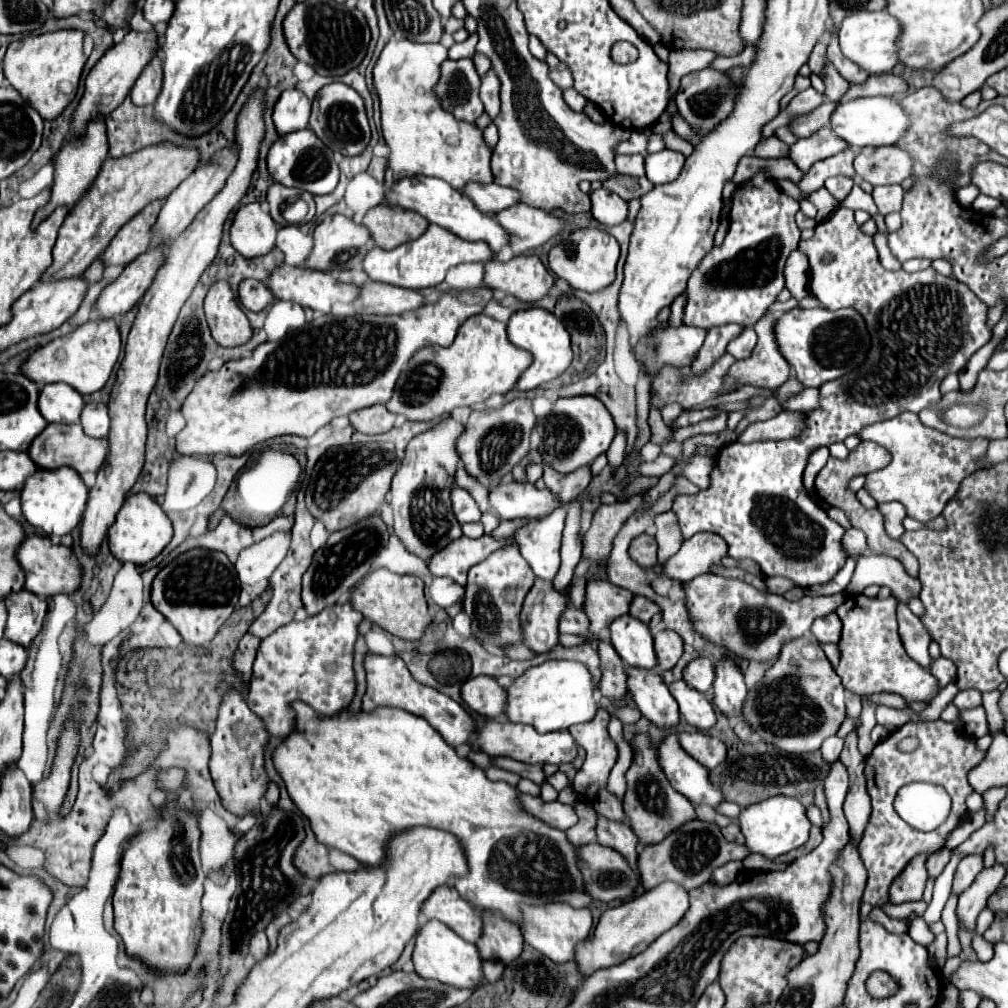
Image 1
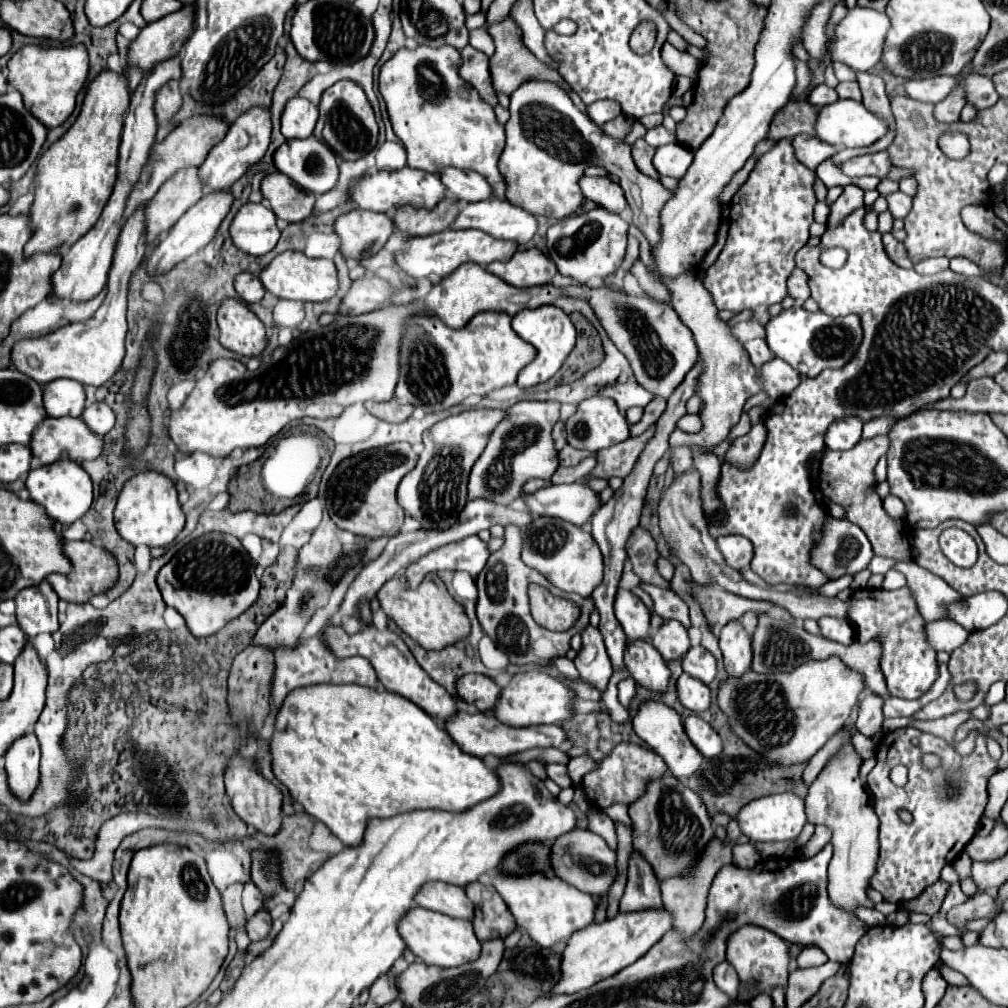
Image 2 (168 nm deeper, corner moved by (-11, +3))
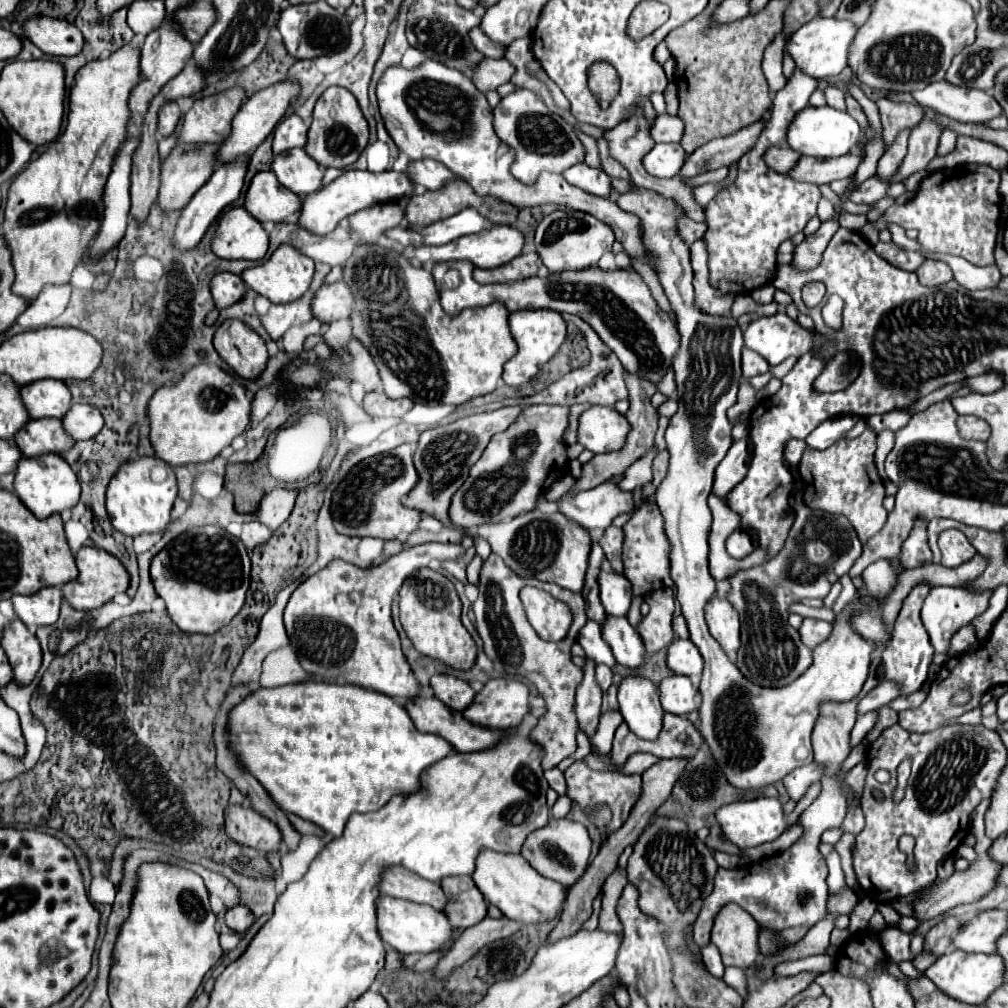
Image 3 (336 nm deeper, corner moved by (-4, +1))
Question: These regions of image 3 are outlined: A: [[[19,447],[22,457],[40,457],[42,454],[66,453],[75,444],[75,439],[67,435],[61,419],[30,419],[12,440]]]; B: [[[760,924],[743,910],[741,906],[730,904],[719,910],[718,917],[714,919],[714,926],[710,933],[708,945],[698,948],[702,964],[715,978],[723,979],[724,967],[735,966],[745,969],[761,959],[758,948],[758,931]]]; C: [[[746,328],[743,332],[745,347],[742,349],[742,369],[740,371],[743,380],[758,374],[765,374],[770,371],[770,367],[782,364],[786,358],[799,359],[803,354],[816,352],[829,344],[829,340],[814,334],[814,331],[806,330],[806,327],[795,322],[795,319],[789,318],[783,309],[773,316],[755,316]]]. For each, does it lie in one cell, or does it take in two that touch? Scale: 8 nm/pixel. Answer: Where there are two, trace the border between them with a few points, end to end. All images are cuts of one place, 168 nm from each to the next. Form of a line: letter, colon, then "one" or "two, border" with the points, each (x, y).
A: one
B: two, border (710, 940), (717, 948), (724, 966)
C: two, border (744, 347), (756, 351), (770, 366)

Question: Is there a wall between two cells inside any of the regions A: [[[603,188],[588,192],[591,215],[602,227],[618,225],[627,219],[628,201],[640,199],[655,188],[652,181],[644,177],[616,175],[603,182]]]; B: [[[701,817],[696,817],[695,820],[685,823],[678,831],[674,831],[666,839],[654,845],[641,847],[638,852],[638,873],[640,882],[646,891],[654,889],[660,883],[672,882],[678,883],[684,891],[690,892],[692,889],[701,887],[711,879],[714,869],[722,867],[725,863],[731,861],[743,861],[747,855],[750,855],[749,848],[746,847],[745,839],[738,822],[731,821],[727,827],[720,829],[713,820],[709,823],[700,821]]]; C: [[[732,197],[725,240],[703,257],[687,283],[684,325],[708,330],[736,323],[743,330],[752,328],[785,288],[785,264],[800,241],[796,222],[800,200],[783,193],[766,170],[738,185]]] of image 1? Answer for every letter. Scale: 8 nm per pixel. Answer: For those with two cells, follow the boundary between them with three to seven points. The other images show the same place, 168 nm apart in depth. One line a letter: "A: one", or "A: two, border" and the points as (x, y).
A: two, border (603, 188), (617, 193), (627, 201)
B: two, border (721, 829), (720, 832), (729, 841), (743, 844)
C: one

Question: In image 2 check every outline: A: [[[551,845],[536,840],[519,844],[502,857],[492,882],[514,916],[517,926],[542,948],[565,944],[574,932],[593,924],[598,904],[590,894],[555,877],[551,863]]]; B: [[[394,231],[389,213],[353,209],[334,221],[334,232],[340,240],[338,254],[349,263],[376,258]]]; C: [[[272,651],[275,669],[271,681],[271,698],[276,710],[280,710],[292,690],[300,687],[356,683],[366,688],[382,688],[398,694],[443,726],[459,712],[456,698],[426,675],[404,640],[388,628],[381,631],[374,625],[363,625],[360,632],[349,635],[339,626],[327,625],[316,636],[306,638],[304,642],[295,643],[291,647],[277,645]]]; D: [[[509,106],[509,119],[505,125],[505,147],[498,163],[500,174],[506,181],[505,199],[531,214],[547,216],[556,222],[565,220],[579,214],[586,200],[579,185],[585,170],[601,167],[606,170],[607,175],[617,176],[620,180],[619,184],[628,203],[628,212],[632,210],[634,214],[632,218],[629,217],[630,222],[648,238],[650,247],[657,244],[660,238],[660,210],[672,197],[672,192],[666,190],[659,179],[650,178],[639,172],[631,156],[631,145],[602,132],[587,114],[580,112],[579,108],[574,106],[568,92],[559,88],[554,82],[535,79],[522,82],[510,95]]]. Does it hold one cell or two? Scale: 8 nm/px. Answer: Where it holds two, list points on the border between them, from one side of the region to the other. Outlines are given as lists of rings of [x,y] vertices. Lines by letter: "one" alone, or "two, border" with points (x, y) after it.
A: two, border (497, 872), (513, 876), (542, 873), (546, 876), (554, 877)
B: one
C: two, border (325, 628), (325, 644), (329, 649), (337, 657), (364, 657), (375, 672), (380, 687)
D: one

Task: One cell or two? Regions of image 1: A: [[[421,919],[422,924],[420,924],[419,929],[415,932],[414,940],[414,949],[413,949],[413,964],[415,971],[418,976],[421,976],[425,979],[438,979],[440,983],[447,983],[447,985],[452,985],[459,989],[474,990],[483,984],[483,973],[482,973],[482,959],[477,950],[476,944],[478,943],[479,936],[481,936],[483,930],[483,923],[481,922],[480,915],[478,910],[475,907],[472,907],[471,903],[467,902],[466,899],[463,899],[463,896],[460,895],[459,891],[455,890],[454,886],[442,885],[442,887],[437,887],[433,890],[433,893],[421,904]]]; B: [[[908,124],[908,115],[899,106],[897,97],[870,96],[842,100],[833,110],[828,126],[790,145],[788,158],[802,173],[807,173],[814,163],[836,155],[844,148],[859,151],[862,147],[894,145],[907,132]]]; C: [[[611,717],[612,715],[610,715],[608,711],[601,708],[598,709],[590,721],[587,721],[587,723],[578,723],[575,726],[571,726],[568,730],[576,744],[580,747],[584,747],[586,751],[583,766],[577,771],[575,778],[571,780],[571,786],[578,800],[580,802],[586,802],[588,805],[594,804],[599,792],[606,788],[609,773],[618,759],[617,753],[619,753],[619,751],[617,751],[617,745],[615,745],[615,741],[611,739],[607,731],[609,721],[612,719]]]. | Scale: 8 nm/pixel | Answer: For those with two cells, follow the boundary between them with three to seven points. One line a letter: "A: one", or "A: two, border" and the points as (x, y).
A: two, border (423, 921), (435, 918), (446, 924), (465, 940), (475, 944)
B: two, border (829, 125), (829, 129), (837, 137), (840, 137), (848, 147)
C: one

